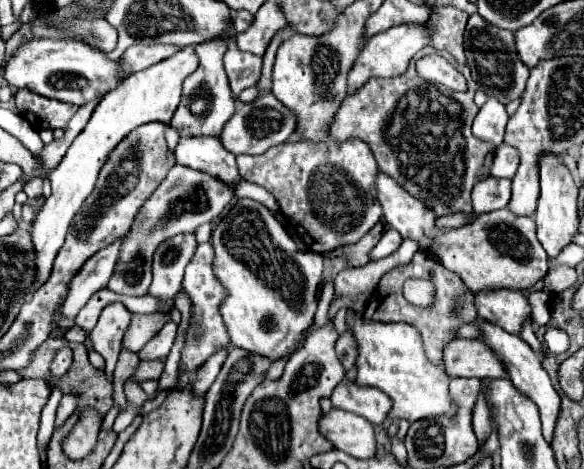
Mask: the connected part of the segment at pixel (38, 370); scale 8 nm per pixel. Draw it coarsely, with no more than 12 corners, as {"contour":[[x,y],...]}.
{"contour":[[48,338],[34,350],[22,378],[48,378],[52,356],[64,338]]}

